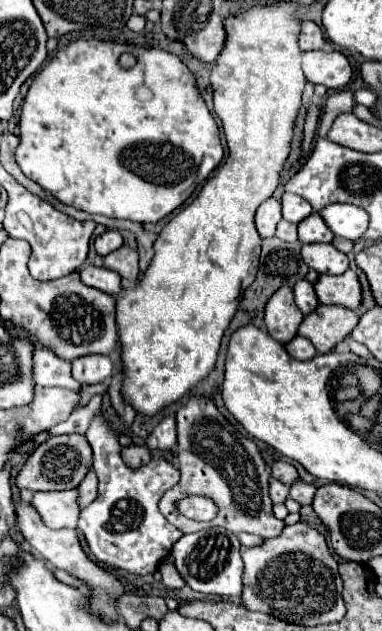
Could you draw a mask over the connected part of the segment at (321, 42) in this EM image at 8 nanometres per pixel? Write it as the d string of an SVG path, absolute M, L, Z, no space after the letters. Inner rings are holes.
M304 21L302 33L300 33L300 49L312 51L312 49L324 49L324 45L326 45L326 39L322 29L314 21Z

